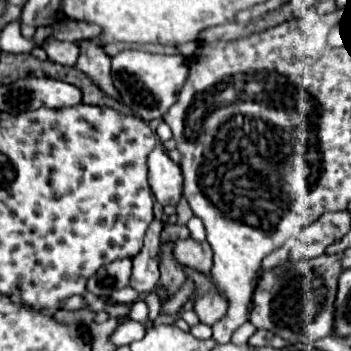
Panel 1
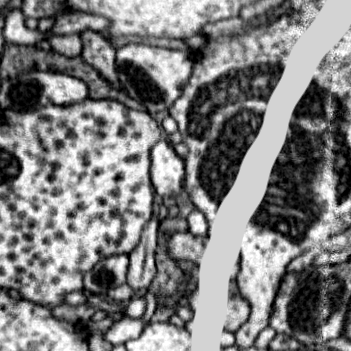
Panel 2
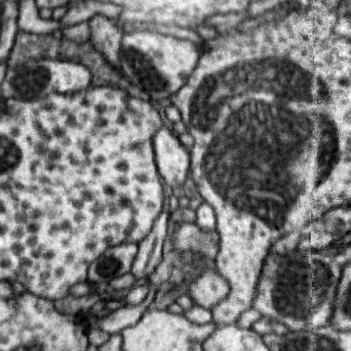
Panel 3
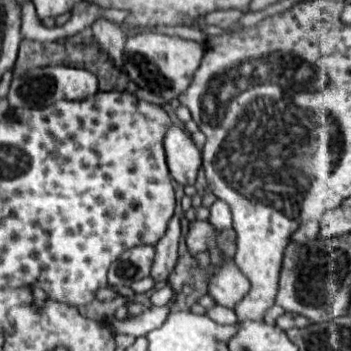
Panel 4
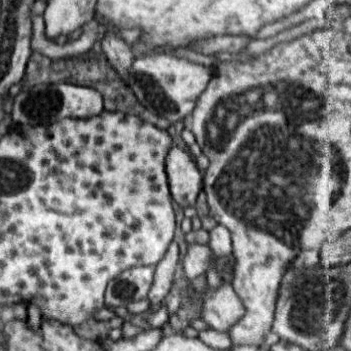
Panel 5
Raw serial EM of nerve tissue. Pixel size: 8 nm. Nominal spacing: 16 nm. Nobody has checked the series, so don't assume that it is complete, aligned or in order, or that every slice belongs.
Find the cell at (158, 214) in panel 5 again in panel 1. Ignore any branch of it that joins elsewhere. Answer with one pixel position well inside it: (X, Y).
(39, 205)

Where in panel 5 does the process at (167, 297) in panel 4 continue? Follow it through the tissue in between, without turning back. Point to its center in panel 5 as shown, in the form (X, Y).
(159, 319)

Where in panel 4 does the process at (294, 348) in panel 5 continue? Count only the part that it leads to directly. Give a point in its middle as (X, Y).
(289, 320)

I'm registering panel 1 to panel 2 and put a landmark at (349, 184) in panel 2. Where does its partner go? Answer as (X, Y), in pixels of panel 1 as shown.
(319, 175)

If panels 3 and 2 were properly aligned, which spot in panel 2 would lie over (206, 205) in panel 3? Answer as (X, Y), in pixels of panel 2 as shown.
(198, 212)

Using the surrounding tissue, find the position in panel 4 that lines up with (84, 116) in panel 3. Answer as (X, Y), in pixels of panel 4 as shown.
(96, 121)

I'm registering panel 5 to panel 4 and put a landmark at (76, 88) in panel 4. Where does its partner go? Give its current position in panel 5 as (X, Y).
(82, 106)

